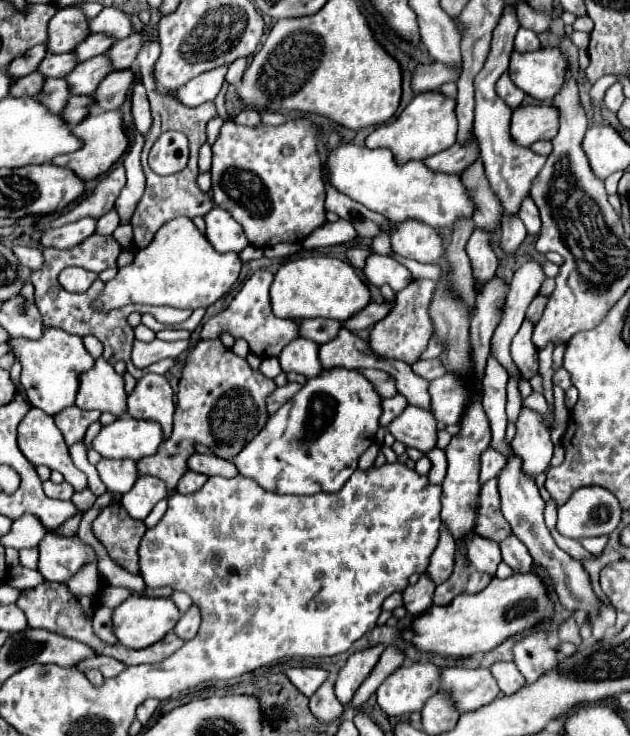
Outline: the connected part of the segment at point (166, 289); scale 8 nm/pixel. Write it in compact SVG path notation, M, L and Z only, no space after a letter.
M176 218L158 230L150 246L138 250L132 264L120 268L118 274L106 282L104 290L94 300L94 306L104 312L128 304L154 304L190 310L208 308L232 288L240 274L240 266L238 254L216 252L190 218Z

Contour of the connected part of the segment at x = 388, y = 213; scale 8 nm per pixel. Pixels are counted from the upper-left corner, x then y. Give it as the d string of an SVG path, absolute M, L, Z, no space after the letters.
M340 144L328 152L324 168L328 172L328 182L336 190L386 216L394 224L404 222L406 218L416 218L432 228L448 228L458 218L468 218L474 212L474 204L458 174L432 172L416 160L400 166L386 148L370 150L366 146Z

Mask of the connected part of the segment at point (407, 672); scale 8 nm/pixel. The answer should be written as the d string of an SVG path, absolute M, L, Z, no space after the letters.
M416 662L396 668L376 690L378 704L388 716L420 712L424 702L434 694L440 668L432 662Z

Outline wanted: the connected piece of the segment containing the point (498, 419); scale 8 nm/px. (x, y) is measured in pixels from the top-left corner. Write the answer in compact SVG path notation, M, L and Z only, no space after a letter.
M488 358L484 378L482 378L482 386L484 386L482 406L484 406L484 412L490 420L490 428L492 428L492 448L510 456L510 446L504 442L506 424L508 424L506 410L504 410L506 382L508 382L506 368L500 362L496 362L496 358Z

